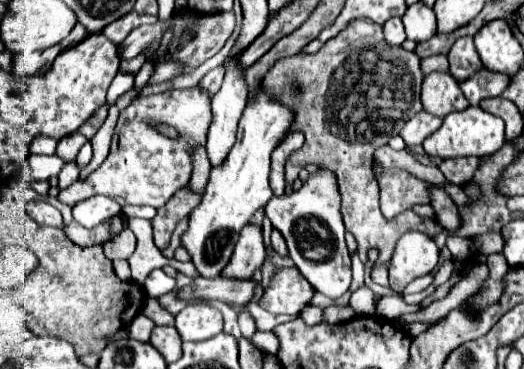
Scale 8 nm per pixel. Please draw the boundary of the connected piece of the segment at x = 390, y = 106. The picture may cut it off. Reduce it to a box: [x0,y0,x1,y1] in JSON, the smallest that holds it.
[286,20,442,266]

